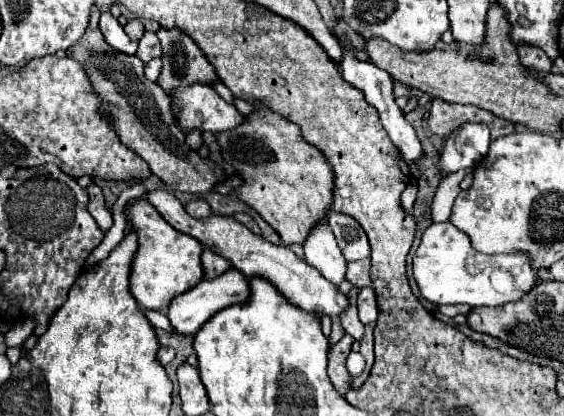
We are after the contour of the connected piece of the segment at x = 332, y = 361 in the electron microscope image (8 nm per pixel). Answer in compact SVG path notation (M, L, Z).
M345 334L331 350L329 350L327 372L331 380L331 384L335 386L335 390L343 396L351 390L351 378L346 368L347 356L351 352L351 344L353 338L349 334Z

